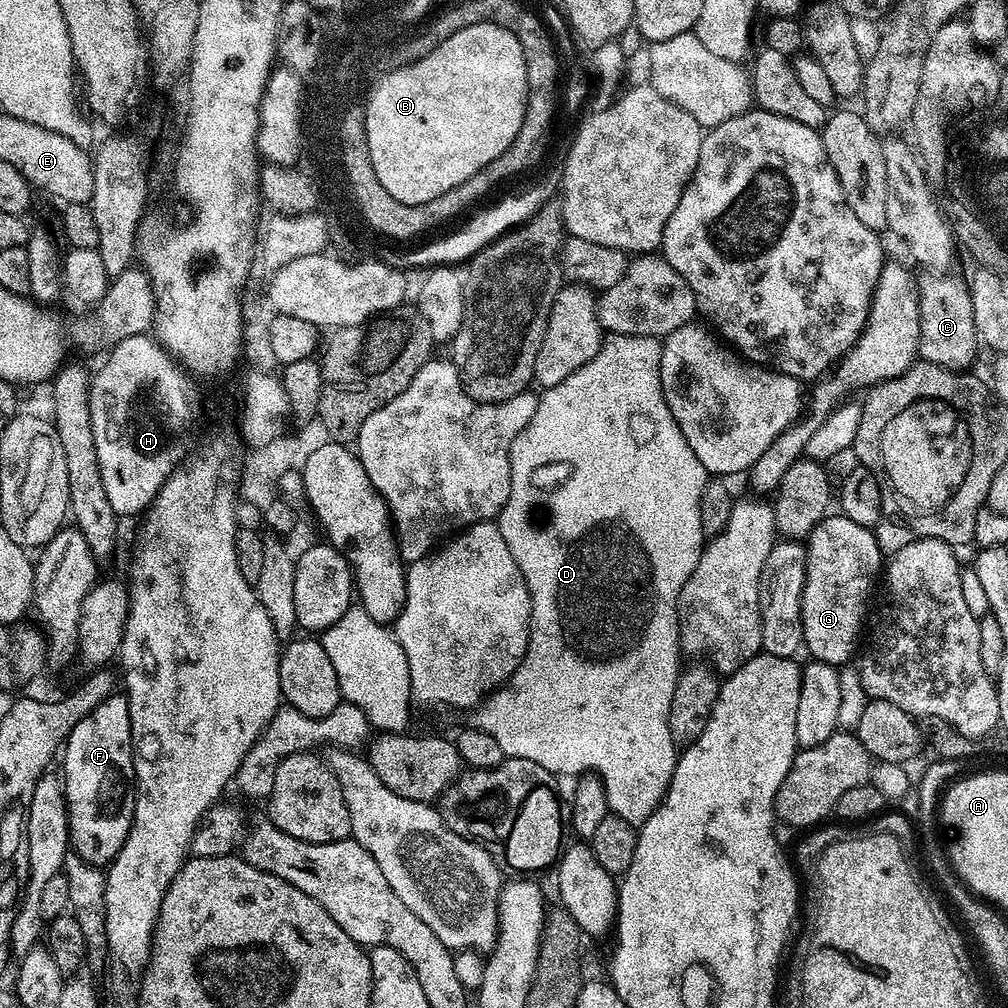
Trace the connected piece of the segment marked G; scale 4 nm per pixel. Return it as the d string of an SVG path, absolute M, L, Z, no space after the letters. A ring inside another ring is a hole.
M829 514L806 538L806 551L808 565L800 607L804 648L813 661L847 665L860 640L860 627L868 612L876 575L882 572L882 553L875 531L850 522L850 518L842 514Z

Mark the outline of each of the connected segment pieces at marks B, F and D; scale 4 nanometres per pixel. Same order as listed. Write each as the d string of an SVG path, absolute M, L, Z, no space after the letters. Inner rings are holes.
M482 23L450 34L450 38L430 50L430 54L418 58L416 68L394 70L394 75L387 77L384 84L379 85L374 94L370 94L370 102L364 105L366 142L369 144L374 174L378 174L378 182L382 182L382 186L386 186L387 192L393 198L398 198L398 202L421 204L428 200L428 196L444 192L444 188L452 190L452 184L456 184L456 180L464 180L468 172L476 172L476 168L480 169L480 164L492 160L492 156L496 156L496 152L500 152L500 148L504 148L508 140L512 140L512 132L516 132L516 124L520 124L520 108L524 108L524 100L520 100L520 66L526 66L526 58L522 54L518 38L514 38L514 34L510 34L510 30L502 26Z
M113 694L95 708L90 714L86 714L86 718L82 718L82 722L78 722L78 726L74 726L74 730L68 736L66 743L62 748L62 760L64 756L64 772L62 771L62 779L64 781L64 801L68 807L68 838L70 841L71 851L77 852L87 864L97 866L107 866L112 863L112 859L118 854L118 850L122 850L122 846L126 842L126 834L130 834L130 826L132 825L132 811L134 810L134 802L136 801L136 793L134 791L134 773L132 770L132 727L130 726L130 710L128 709L128 698L124 694Z
M609 335L600 345L598 354L586 362L570 378L558 382L553 388L545 388L539 393L534 410L534 418L510 446L510 498L500 512L498 523L502 538L506 538L506 546L510 546L510 554L514 554L514 562L518 562L518 570L522 570L526 586L532 595L532 621L528 627L528 645L522 662L514 670L514 674L495 692L488 693L482 703L475 709L475 727L480 728L503 750L505 757L526 758L526 762L538 762L546 770L557 777L579 777L581 774L595 774L604 782L606 802L611 815L622 818L634 826L643 824L646 818L664 801L664 795L672 781L678 759L678 746L670 734L670 702L674 698L674 686L682 671L680 656L680 591L690 578L694 566L698 566L698 558L704 550L706 537L702 530L702 518L698 518L698 502L702 498L702 486L710 479L710 473L698 462L698 454L690 450L678 422L674 422L674 414L670 414L670 406L666 406L666 398L662 390L660 377L660 350L662 344L655 336L618 336ZM547 464L567 464L574 470L571 480L555 494L541 491L537 487L532 491L534 504L539 508L548 504L548 520L551 524L529 525L528 508L530 508L530 483L534 473ZM602 520L614 520L622 526L594 526Z

